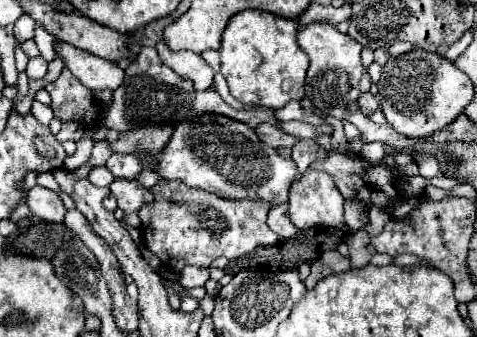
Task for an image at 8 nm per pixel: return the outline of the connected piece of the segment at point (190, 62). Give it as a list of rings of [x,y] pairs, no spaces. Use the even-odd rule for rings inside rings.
[[[156,43],[160,61],[176,75],[194,81],[194,89],[208,89],[214,81],[214,69],[194,51],[170,51],[164,43]]]

